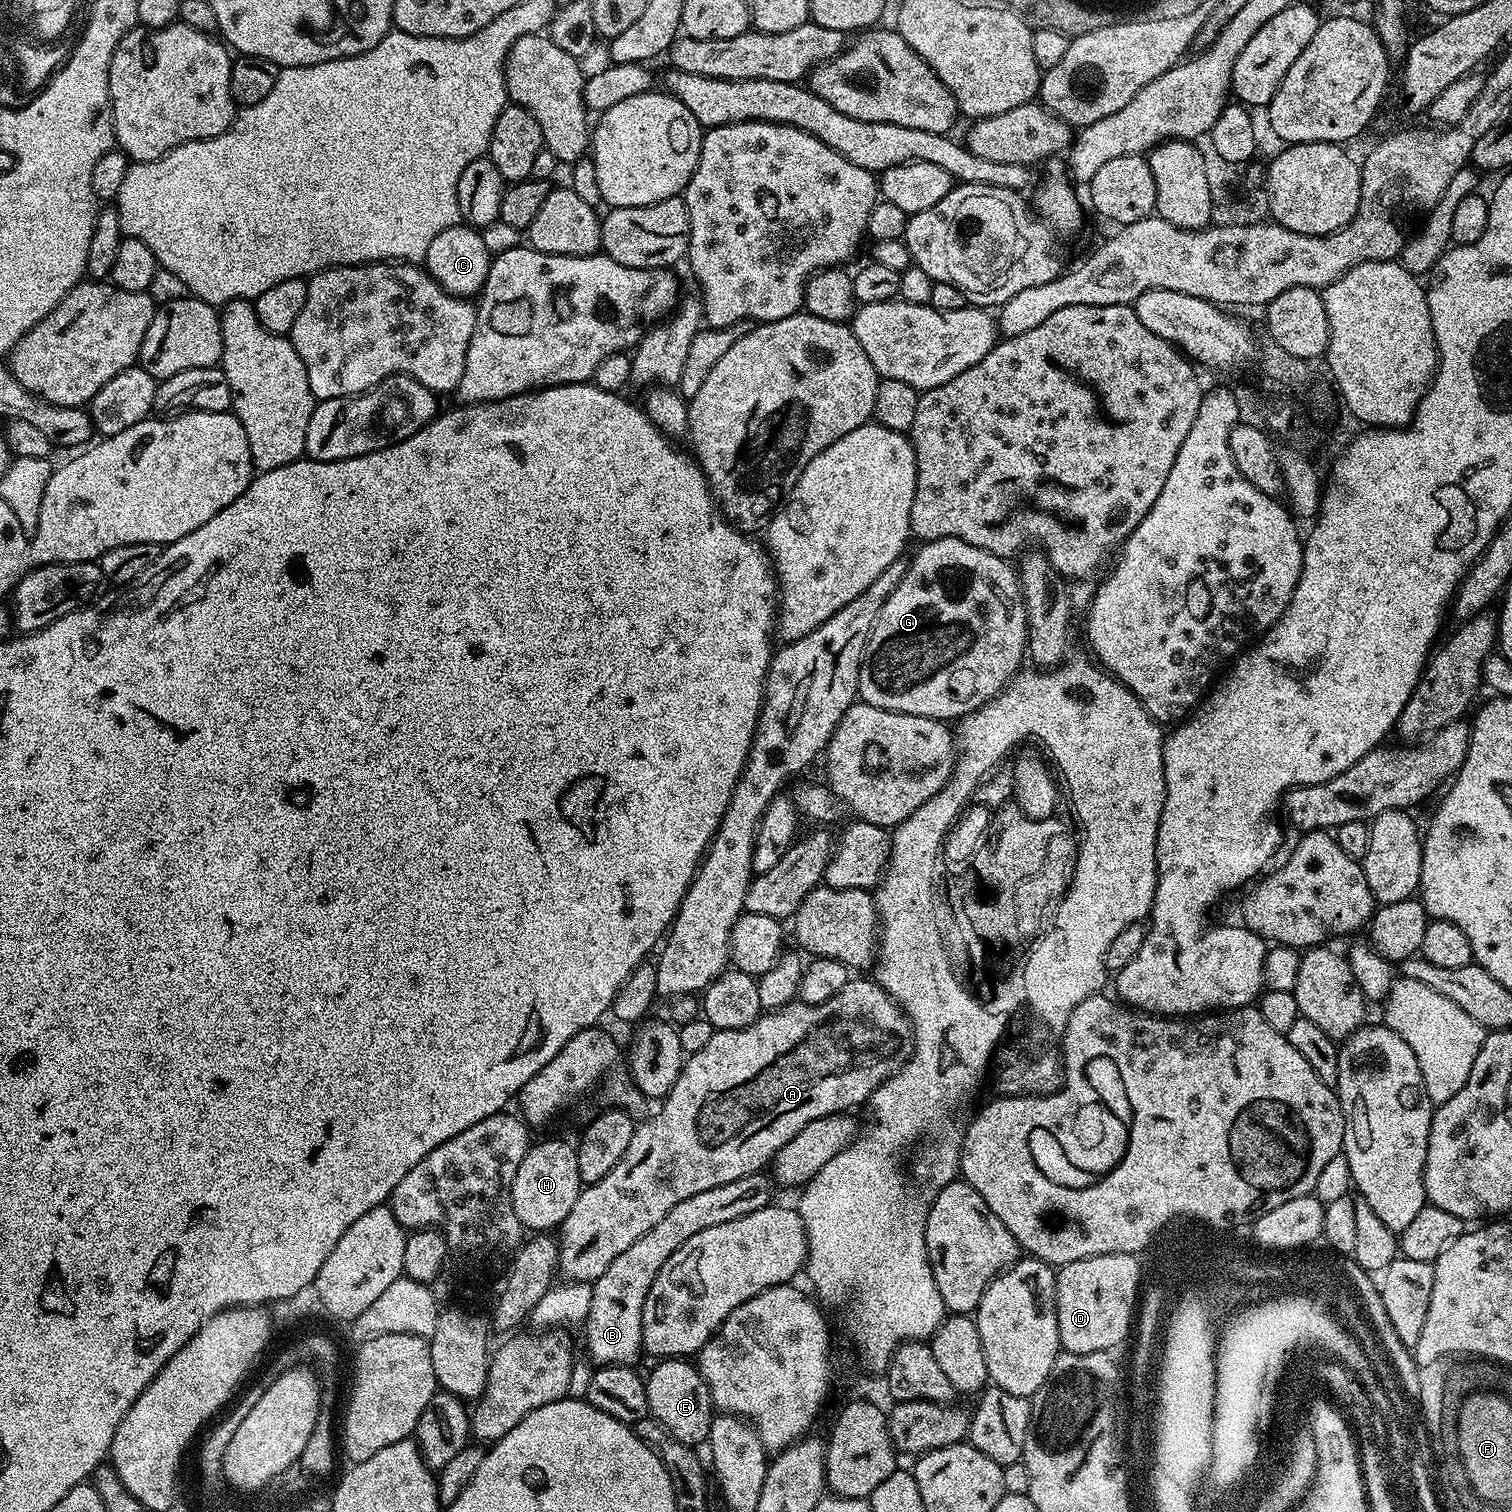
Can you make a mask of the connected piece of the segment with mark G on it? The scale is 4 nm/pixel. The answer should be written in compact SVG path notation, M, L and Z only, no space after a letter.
M942 538L941 540L929 540L919 545L916 557L909 559L908 569L900 584L886 598L882 610L878 614L876 624L868 639L868 645L864 651L864 660L860 663L860 691L859 699L870 706L878 706L882 710L901 712L902 714L914 714L922 718L934 718L945 722L955 722L960 717L978 710L986 701L993 698L1012 681L1012 677L1021 671L1026 660L1028 647L1028 619L1026 618L1026 606L1020 589L1020 578L1015 567L1012 568L1007 559L995 556L978 546L970 546L958 538Z

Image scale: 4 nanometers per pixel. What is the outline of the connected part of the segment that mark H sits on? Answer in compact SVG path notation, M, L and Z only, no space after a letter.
M544 1140L541 1144L533 1143L518 1166L518 1174L514 1174L512 1183L514 1214L521 1226L525 1229L532 1228L528 1230L533 1233L540 1234L545 1230L559 1229L560 1225L564 1223L566 1214L570 1214L570 1210L574 1210L574 1202L578 1198L581 1187L575 1143L567 1144L564 1140Z

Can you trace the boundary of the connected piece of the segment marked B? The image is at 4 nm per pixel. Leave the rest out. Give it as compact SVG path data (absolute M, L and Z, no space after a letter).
M763 1171L755 1172L746 1178L734 1178L734 1182L726 1182L722 1186L713 1186L710 1190L702 1190L691 1198L678 1202L673 1206L666 1218L661 1218L655 1226L650 1226L638 1242L634 1242L627 1250L622 1250L610 1266L592 1284L590 1310L584 1319L584 1344L588 1347L588 1356L593 1365L605 1364L635 1365L636 1359L642 1356L642 1310L646 1302L646 1294L650 1294L650 1286L662 1270L666 1258L682 1246L698 1230L710 1230L710 1226L722 1226L722 1222L734 1222L734 1218L742 1218L746 1214L754 1214L754 1210L762 1210L773 1203L772 1188L774 1184Z

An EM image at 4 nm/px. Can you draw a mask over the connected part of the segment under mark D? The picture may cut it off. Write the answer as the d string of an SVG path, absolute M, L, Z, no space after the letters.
M1108 1253L1082 1258L1063 1265L1056 1272L1056 1317L1063 1351L1074 1354L1106 1352L1116 1350L1127 1336L1129 1339L1138 1308L1138 1289L1142 1284L1136 1264L1129 1257L1130 1254Z

